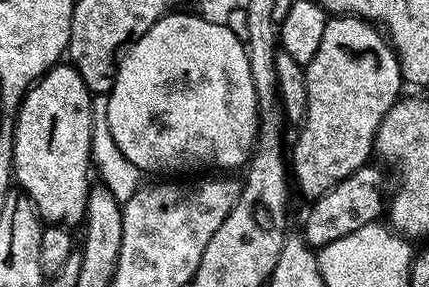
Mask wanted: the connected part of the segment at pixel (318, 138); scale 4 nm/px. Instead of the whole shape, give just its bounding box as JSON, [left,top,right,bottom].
[291,16,403,200]

